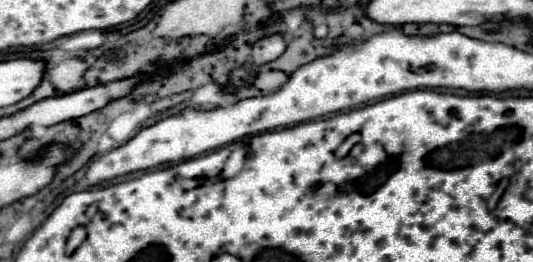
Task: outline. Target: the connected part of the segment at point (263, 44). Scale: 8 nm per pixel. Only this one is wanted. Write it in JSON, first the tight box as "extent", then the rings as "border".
{"extent":[252,34,284,66],"border":[[[273,34],[268,36],[268,38],[262,38],[258,40],[254,46],[252,46],[252,64],[254,66],[262,66],[266,62],[272,62],[276,60],[278,56],[281,56],[284,53],[284,38],[278,36],[278,34]]]}

